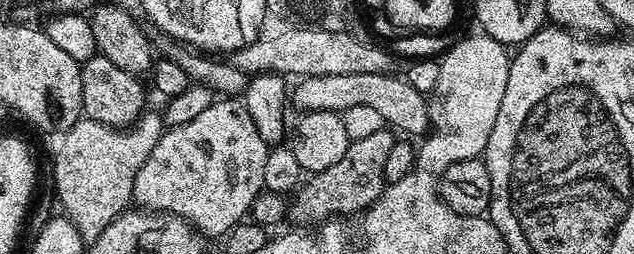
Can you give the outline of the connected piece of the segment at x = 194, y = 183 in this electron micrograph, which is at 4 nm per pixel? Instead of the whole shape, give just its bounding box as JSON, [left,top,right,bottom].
[133,97,270,237]

